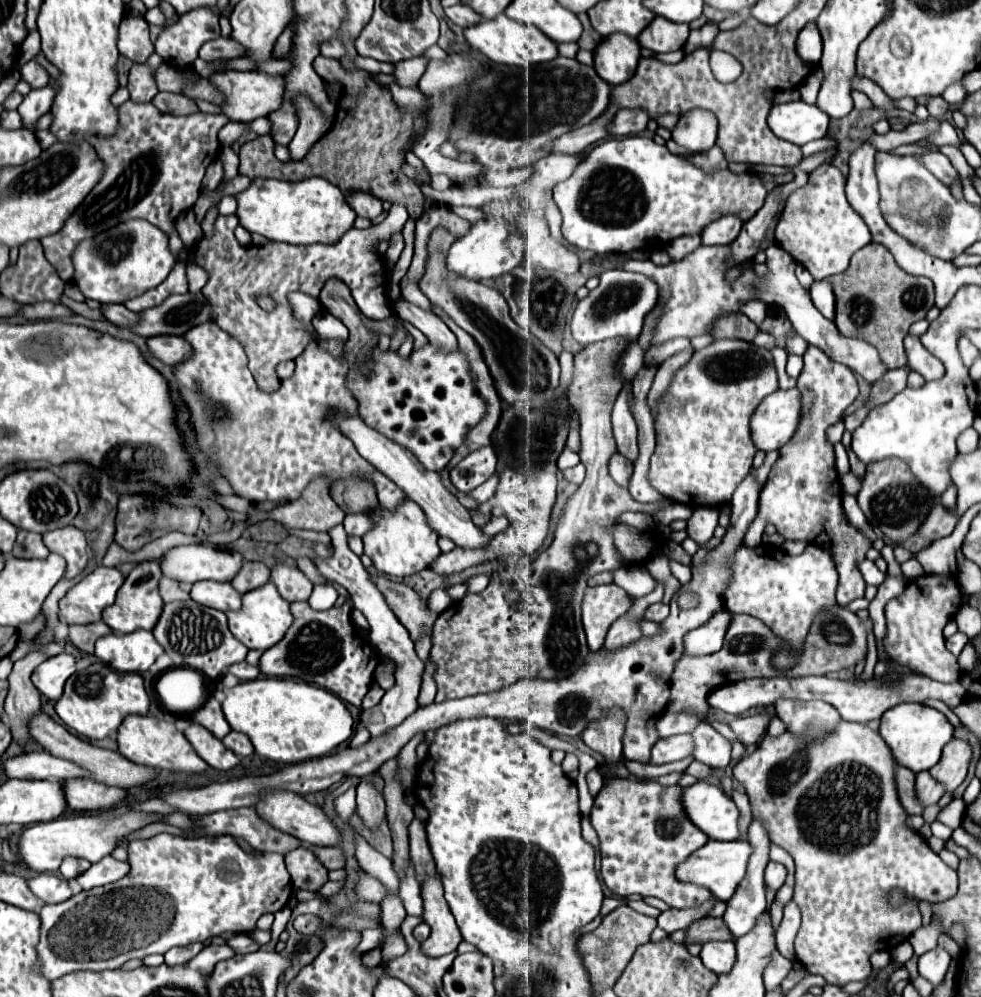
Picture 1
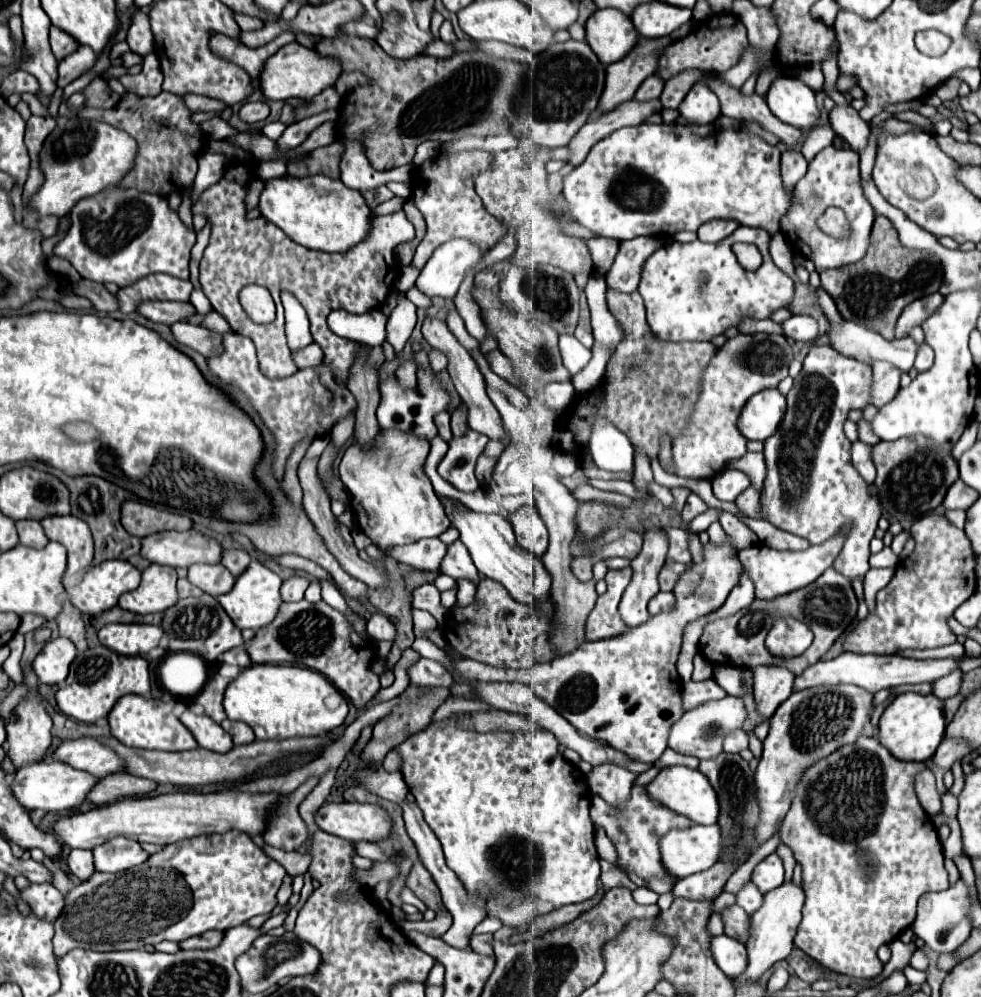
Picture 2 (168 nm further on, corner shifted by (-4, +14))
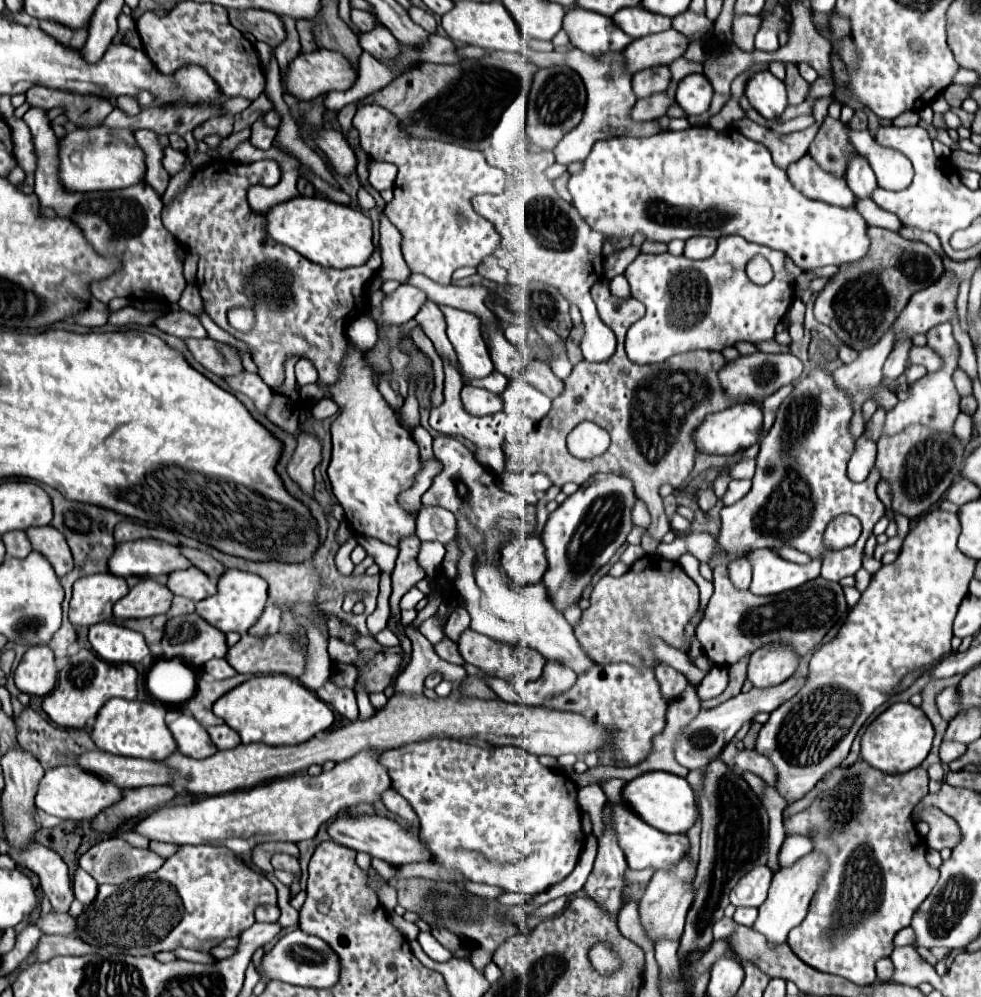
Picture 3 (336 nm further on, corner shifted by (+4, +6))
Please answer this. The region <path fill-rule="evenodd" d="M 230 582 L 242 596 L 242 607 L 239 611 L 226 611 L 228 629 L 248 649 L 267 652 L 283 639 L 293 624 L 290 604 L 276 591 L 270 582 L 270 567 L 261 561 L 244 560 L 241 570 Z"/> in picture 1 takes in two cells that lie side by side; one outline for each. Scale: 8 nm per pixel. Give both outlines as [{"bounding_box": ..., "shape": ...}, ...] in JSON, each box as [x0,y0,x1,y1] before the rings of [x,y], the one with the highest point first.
[{"bounding_box":[230,560,270,596],"shape":[[[244,560],[241,570],[230,582],[235,590],[243,596],[244,593],[270,582],[270,567],[261,561]]]},{"bounding_box":[226,582,294,652],"shape":[[[271,582],[244,593],[241,609],[239,611],[226,611],[226,617],[228,629],[231,630],[233,636],[239,639],[243,645],[246,645],[248,649],[260,652],[267,652],[267,649],[279,643],[294,620],[290,611],[290,604],[279,595],[275,585]]]}]

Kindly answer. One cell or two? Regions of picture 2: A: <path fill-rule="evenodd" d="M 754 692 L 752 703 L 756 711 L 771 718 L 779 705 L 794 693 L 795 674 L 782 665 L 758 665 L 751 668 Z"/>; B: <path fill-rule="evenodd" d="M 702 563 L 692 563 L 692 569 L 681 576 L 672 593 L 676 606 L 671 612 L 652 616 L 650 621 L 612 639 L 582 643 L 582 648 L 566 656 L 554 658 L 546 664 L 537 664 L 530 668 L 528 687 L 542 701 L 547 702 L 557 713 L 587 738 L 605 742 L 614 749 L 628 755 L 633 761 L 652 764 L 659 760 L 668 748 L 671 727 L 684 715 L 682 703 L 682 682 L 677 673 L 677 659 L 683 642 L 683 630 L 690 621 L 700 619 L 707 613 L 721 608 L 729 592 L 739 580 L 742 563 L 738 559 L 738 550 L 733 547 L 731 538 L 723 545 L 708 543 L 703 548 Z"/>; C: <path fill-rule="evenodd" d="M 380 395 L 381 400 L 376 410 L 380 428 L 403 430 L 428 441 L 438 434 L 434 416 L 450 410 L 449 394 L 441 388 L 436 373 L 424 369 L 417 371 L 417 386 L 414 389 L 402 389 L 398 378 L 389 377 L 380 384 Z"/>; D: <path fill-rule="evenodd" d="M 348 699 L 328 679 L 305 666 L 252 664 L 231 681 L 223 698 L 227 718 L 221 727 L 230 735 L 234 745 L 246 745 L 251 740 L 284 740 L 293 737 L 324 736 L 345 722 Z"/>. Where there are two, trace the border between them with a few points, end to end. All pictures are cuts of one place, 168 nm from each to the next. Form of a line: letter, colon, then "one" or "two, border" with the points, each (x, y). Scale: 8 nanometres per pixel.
A: one
B: one
C: one
D: two, border (227, 718), (244, 722), (251, 729), (256, 739)

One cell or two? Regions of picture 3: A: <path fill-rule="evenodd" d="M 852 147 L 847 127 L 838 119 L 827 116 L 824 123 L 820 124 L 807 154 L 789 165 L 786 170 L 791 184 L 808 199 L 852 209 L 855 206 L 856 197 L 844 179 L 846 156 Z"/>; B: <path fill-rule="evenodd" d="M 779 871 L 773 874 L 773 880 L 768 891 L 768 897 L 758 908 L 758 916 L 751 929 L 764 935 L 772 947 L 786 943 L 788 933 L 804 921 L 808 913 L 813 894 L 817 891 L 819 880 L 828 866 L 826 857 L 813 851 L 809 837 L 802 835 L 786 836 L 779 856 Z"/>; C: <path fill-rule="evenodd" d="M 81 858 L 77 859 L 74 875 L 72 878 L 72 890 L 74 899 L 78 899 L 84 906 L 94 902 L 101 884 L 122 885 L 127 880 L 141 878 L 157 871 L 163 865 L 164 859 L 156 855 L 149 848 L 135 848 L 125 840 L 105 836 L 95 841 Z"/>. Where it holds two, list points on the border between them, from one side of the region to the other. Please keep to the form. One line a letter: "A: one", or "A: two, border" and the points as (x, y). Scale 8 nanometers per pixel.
A: two, border (808, 152), (822, 168), (843, 177)
B: two, border (812, 850), (801, 856), (791, 865), (780, 868)
C: two, border (77, 862), (88, 873), (100, 885)

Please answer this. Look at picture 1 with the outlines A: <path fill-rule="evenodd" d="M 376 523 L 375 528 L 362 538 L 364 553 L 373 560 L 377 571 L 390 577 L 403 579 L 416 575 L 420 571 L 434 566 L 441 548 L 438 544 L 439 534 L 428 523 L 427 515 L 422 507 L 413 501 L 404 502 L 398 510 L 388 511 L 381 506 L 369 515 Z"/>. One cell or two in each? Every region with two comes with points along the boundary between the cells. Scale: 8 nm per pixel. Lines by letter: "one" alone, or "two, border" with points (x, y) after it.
A: one

